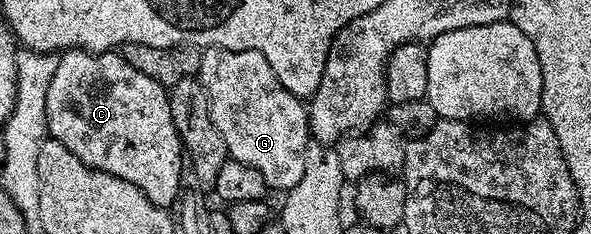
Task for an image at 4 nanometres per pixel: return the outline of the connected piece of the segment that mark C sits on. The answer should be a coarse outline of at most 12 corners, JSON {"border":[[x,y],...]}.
{"border":[[117,51],[58,56],[46,131],[148,202],[177,198],[167,89]]}

